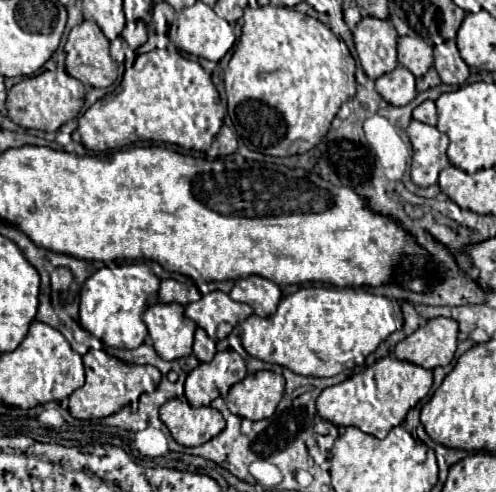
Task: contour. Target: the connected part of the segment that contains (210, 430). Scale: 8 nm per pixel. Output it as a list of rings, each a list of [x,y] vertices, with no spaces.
[[[172,398],[160,408],[160,420],[182,446],[200,446],[220,434],[226,422],[216,408],[192,408],[184,398]]]

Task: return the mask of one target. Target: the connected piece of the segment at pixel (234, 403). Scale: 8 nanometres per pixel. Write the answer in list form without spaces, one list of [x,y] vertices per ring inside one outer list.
[[[272,370],[248,374],[228,392],[226,406],[232,414],[248,420],[264,420],[274,414],[284,394],[284,376]]]

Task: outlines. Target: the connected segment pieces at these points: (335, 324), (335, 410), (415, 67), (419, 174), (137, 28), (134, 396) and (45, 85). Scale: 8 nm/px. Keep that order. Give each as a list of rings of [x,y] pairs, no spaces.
[[[308,286],[300,288],[294,294],[288,294],[278,304],[276,316],[260,318],[252,314],[250,318],[238,324],[238,336],[244,350],[258,360],[280,364],[300,376],[334,376],[342,370],[362,366],[366,356],[376,350],[376,346],[388,338],[392,332],[402,328],[400,304],[386,296],[372,294],[364,288],[326,288],[326,286]]]
[[[386,356],[366,366],[360,374],[354,374],[336,384],[326,388],[318,400],[316,408],[320,418],[332,422],[334,426],[356,426],[366,434],[376,438],[384,438],[390,428],[404,422],[406,412],[416,406],[432,388],[432,370],[416,366],[412,362],[402,362],[394,356]]]
[[[398,38],[398,64],[408,68],[416,78],[428,72],[432,60],[432,46],[422,38]]]
[[[412,120],[408,126],[408,136],[414,156],[410,164],[410,177],[416,186],[432,186],[438,182],[440,170],[448,168],[448,136],[438,132],[438,128],[424,122]]]
[[[136,20],[136,22],[127,21],[124,30],[122,30],[122,38],[128,42],[128,46],[132,50],[136,50],[138,46],[142,46],[148,40],[146,24],[142,20]]]
[[[88,350],[84,356],[84,368],[86,368],[86,384],[70,394],[70,414],[78,420],[90,420],[90,418],[104,418],[126,404],[137,403],[142,392],[152,392],[160,382],[160,372],[150,365],[118,364],[116,358],[108,356],[102,350]]]
[[[42,72],[30,78],[20,80],[8,90],[6,98],[6,110],[8,118],[22,126],[22,128],[34,128],[44,132],[56,132],[62,124],[76,118],[84,104],[84,84],[78,82],[72,76],[58,76],[58,72]]]

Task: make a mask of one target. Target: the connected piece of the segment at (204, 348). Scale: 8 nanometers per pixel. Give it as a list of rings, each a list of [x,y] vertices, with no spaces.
[[[198,328],[196,330],[196,336],[194,336],[194,352],[192,352],[200,362],[210,362],[212,358],[214,358],[214,354],[216,354],[216,344],[214,344],[214,340],[210,340],[208,338],[208,334],[202,330],[202,328]]]

